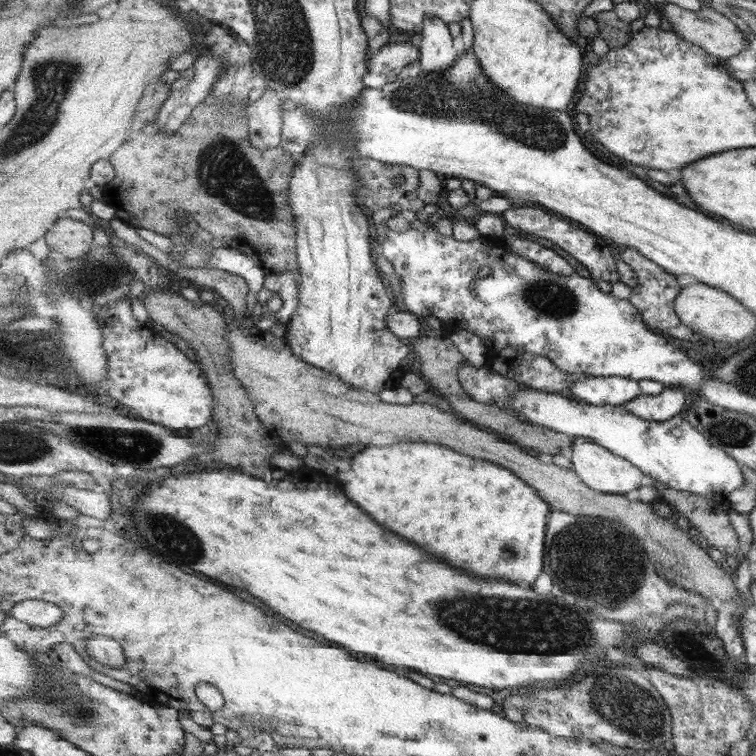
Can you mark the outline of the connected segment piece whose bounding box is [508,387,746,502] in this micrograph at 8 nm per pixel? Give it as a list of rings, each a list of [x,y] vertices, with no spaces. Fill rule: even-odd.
[[[529,387],[519,390],[508,401],[515,414],[525,417],[529,423],[543,425],[572,437],[594,440],[597,444],[611,449],[611,452],[630,460],[647,476],[669,488],[701,496],[718,496],[727,502],[728,496],[746,483],[742,466],[691,426],[685,420],[684,414],[663,422],[645,420],[629,412],[624,405],[595,406],[583,400],[569,399],[568,394]]]

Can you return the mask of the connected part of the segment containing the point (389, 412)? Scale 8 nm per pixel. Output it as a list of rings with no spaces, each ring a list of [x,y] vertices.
[[[238,321],[230,324],[230,331],[226,334],[232,351],[230,352],[231,368],[233,374],[239,378],[241,384],[247,389],[247,396],[255,406],[255,414],[261,420],[261,424],[271,430],[278,440],[283,442],[303,442],[303,445],[315,445],[323,449],[345,448],[357,442],[366,446],[373,444],[373,434],[395,434],[399,443],[425,441],[429,444],[446,445],[457,452],[467,456],[489,460],[495,464],[503,465],[503,468],[511,469],[517,476],[527,481],[547,501],[551,508],[575,515],[603,517],[624,524],[646,549],[647,556],[656,567],[657,574],[670,582],[680,584],[685,590],[694,590],[703,597],[718,603],[740,596],[736,587],[736,578],[730,574],[730,570],[718,563],[709,552],[705,552],[699,543],[691,540],[690,532],[685,532],[675,523],[676,517],[664,517],[658,510],[645,504],[641,500],[629,500],[626,495],[607,494],[599,492],[587,486],[578,472],[571,468],[562,468],[551,463],[547,458],[531,456],[522,450],[518,444],[501,440],[496,433],[481,430],[473,426],[470,421],[464,420],[454,411],[441,410],[441,404],[434,406],[427,402],[414,402],[411,404],[388,403],[380,398],[380,393],[365,389],[355,388],[347,384],[341,377],[331,374],[307,364],[295,353],[284,338],[277,338],[271,331],[265,332],[257,325],[237,329]]]

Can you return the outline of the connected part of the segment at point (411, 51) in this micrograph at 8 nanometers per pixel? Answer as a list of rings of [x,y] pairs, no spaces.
[[[386,42],[371,58],[369,71],[373,74],[385,72],[394,80],[405,66],[420,58],[420,47],[415,42]]]

